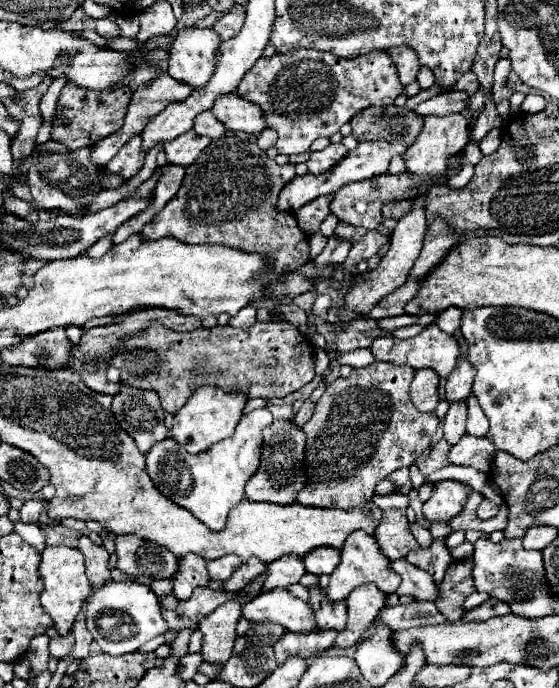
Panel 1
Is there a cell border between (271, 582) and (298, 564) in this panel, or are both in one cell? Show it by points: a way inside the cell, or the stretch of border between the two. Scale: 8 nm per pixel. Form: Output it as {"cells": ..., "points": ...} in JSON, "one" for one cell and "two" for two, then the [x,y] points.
{"cells":"one","points":[[284,566]]}

